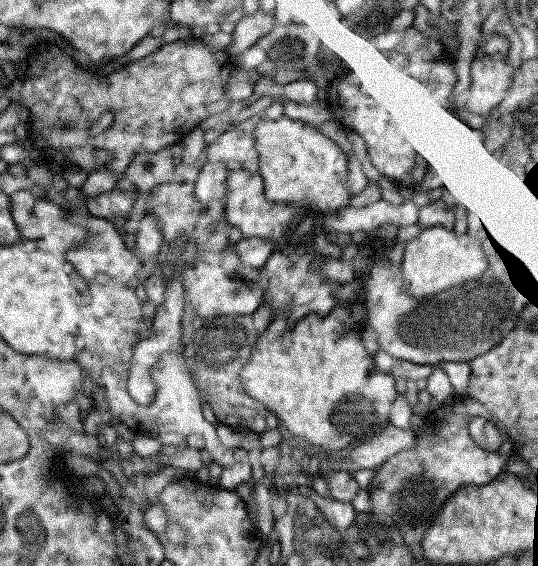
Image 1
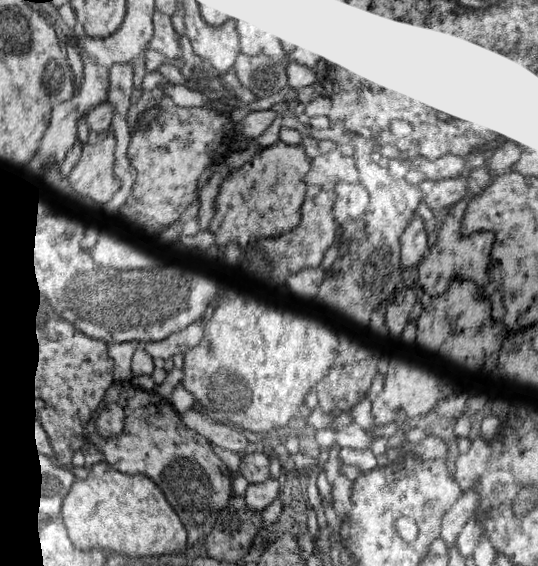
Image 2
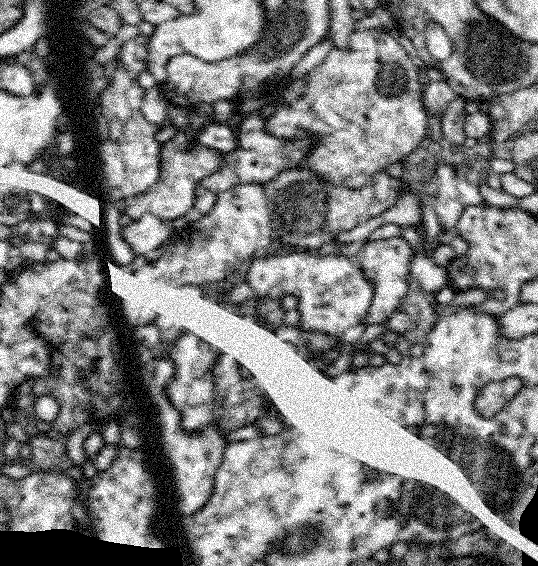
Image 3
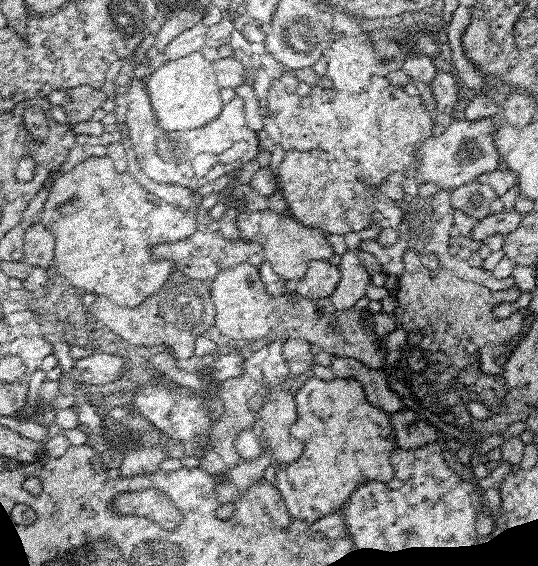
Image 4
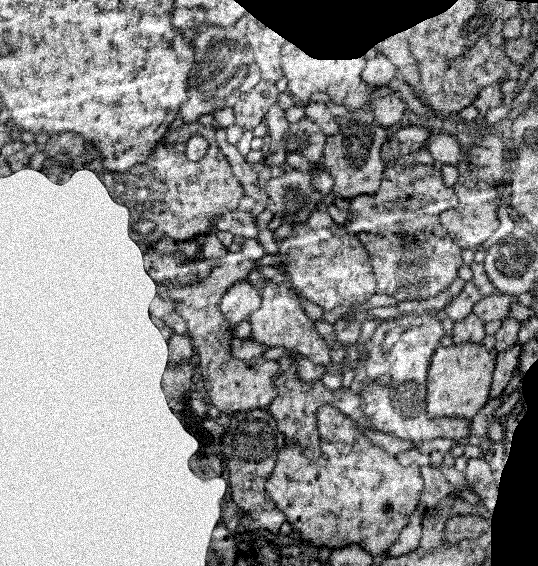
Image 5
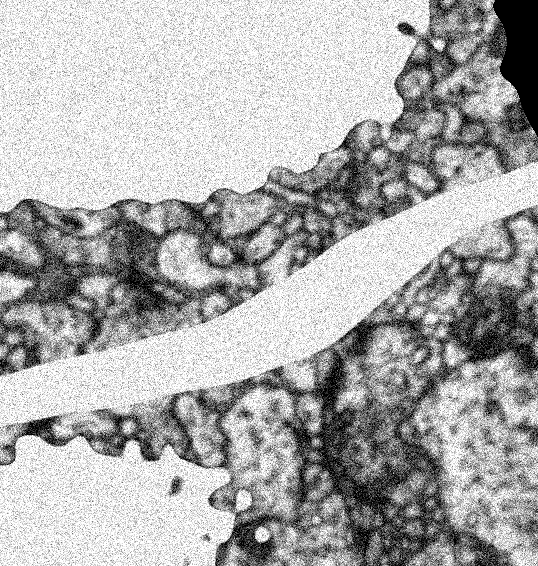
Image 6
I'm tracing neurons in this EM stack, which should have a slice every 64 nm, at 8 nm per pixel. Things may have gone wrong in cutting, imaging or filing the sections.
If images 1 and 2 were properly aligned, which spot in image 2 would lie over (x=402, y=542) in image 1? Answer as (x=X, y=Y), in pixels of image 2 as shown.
(x=204, y=528)

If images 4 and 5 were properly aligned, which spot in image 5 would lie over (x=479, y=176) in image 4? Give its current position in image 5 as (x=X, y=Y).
(x=330, y=129)

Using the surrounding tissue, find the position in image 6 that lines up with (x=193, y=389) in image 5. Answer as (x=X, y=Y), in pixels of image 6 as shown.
(x=184, y=298)

